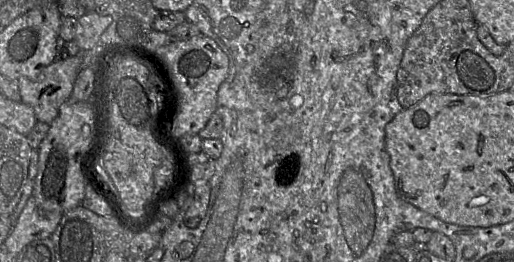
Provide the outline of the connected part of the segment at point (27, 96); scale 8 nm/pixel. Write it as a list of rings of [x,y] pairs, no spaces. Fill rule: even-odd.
[[[85,51],[67,59],[55,59],[35,79],[18,79],[21,102],[32,107],[38,121],[50,125],[61,105],[70,99]]]

